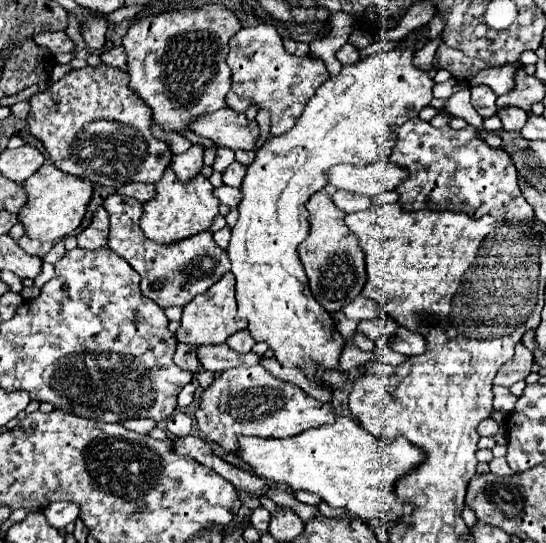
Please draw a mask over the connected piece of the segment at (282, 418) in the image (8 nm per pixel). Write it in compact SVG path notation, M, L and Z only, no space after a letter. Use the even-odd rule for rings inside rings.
M256 364L250 368L224 370L224 374L202 394L196 420L198 428L208 438L220 444L226 452L234 452L238 448L238 436L288 438L308 428L334 424L336 416L332 404L322 404L310 398L298 386L274 378L264 366Z

